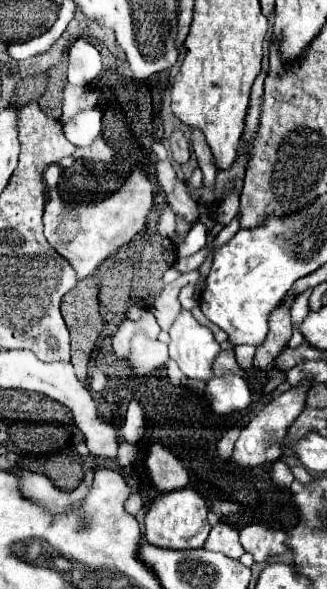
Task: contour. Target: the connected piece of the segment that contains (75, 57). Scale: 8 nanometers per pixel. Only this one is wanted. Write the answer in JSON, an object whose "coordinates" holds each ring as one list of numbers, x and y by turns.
{"coordinates":[[83,38,75,40,69,48,67,80,77,88,85,88,91,82,95,82,101,72,103,72,103,62,99,50]]}

